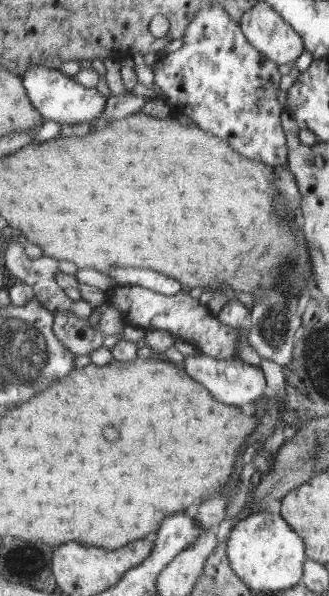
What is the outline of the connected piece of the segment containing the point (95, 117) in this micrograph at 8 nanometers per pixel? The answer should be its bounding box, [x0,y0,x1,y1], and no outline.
[21,66,109,125]

